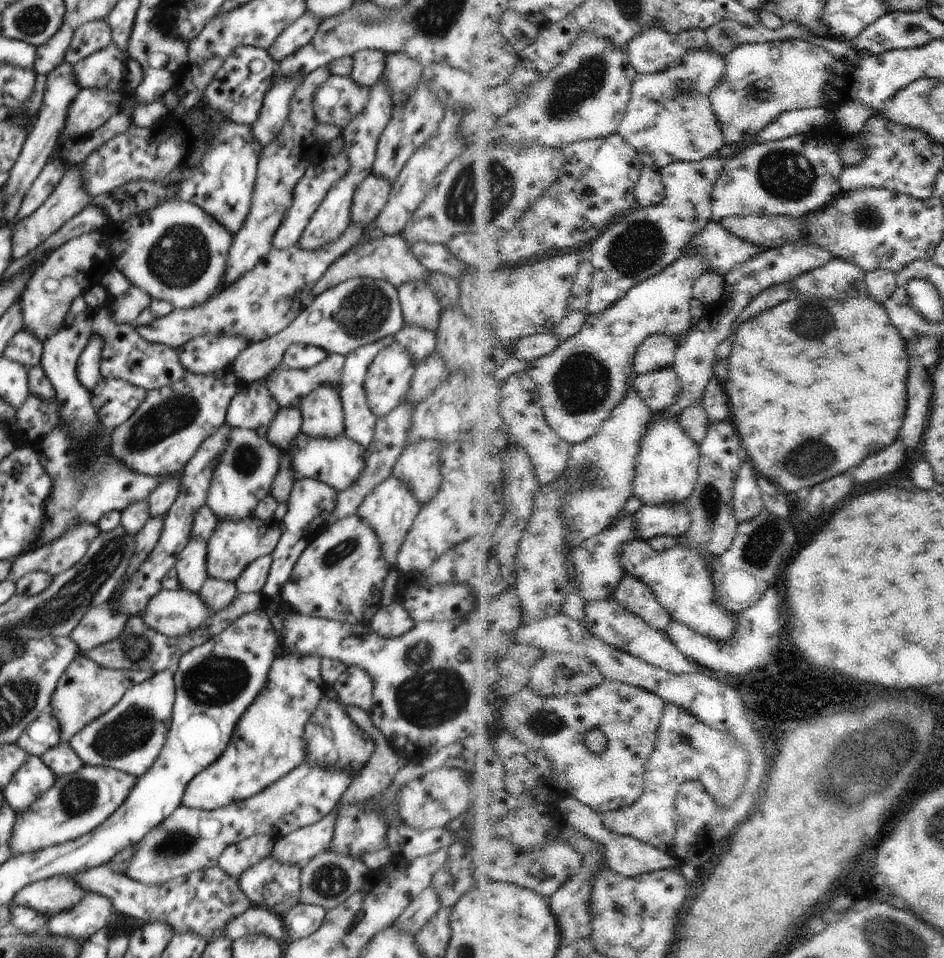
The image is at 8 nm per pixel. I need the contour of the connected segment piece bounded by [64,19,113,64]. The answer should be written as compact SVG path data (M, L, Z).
M105 19L87 22L80 25L74 32L74 38L64 56L64 62L76 64L91 54L106 48L112 42L112 30L106 24Z

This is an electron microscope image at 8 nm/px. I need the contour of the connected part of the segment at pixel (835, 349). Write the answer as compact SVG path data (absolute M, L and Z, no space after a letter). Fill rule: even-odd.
M872 296L850 300L796 297L742 324L736 332L733 352L728 358L728 376L723 383L731 400L732 421L739 428L749 460L754 463L760 476L777 482L783 490L791 494L802 488L812 488L824 480L848 472L854 466L860 466L868 456L882 452L898 440L908 412L908 382L912 360L908 352L909 341L906 342L903 333L894 324L888 309Z

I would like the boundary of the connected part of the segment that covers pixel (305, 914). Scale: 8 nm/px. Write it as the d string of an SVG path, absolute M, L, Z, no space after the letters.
M300 903L282 916L288 941L300 940L316 932L324 920L326 913L322 907Z

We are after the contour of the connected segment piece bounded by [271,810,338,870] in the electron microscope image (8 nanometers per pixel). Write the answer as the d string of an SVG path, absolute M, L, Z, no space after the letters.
M336 810L319 820L316 824L301 828L275 841L271 855L278 862L296 864L304 870L309 861L314 860L317 854L328 851L334 834Z

